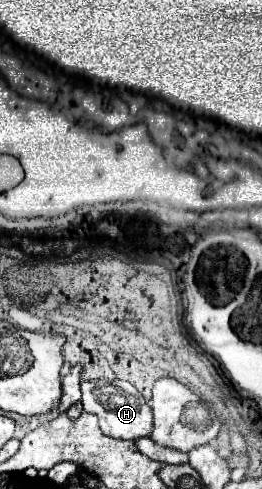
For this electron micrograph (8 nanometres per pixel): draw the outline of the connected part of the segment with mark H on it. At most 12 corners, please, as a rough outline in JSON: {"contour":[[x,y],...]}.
{"contour":[[127,381],[81,383],[81,403],[105,435],[149,437],[153,413]]}

